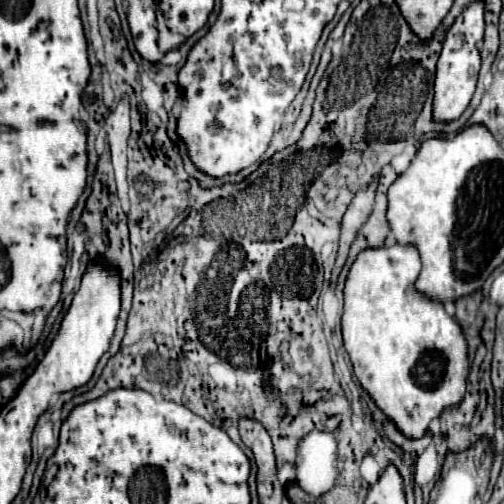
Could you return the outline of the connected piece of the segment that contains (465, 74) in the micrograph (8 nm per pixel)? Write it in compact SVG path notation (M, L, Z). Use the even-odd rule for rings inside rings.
M474 1L462 15L456 17L454 25L450 27L446 41L442 45L438 65L436 65L436 81L434 81L434 101L432 101L432 117L440 123L448 123L458 119L476 89L476 77L480 71L480 51L478 43L484 37L484 3Z

